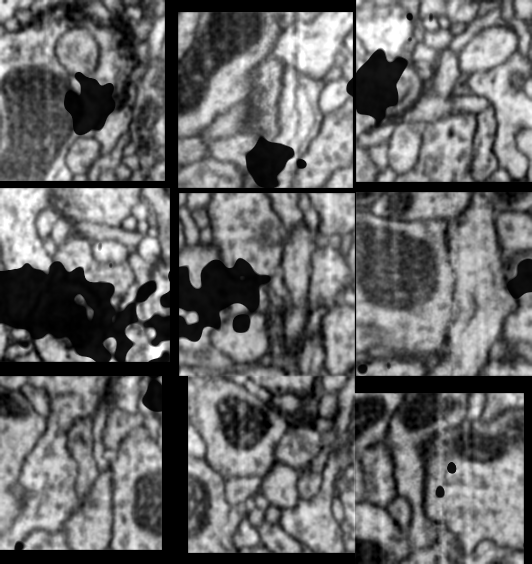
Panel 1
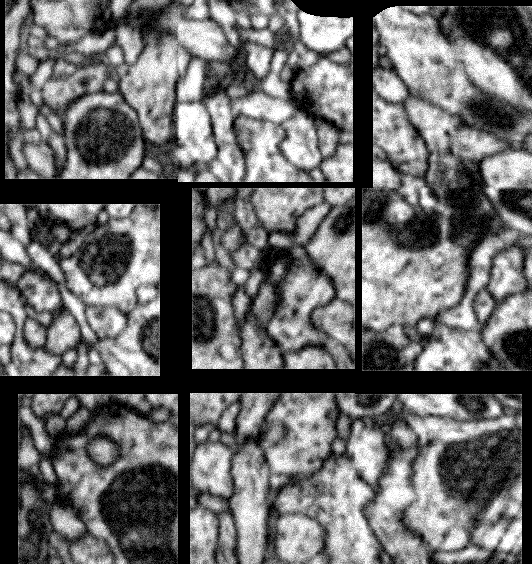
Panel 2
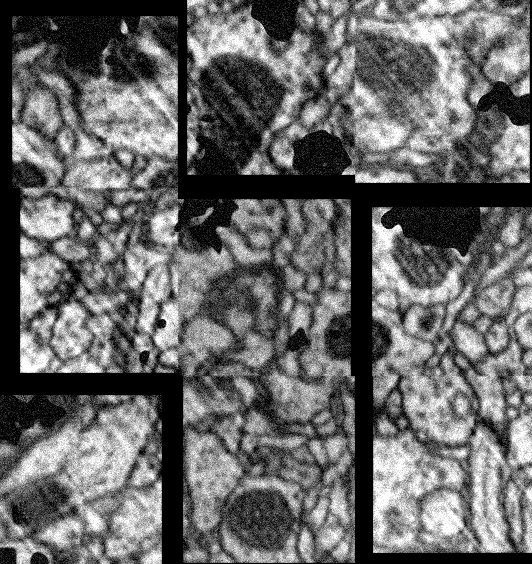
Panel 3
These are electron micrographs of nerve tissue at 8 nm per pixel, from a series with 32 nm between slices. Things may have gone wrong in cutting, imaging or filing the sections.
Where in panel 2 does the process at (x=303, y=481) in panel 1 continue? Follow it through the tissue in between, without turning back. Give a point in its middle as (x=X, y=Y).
(x=34, y=333)

